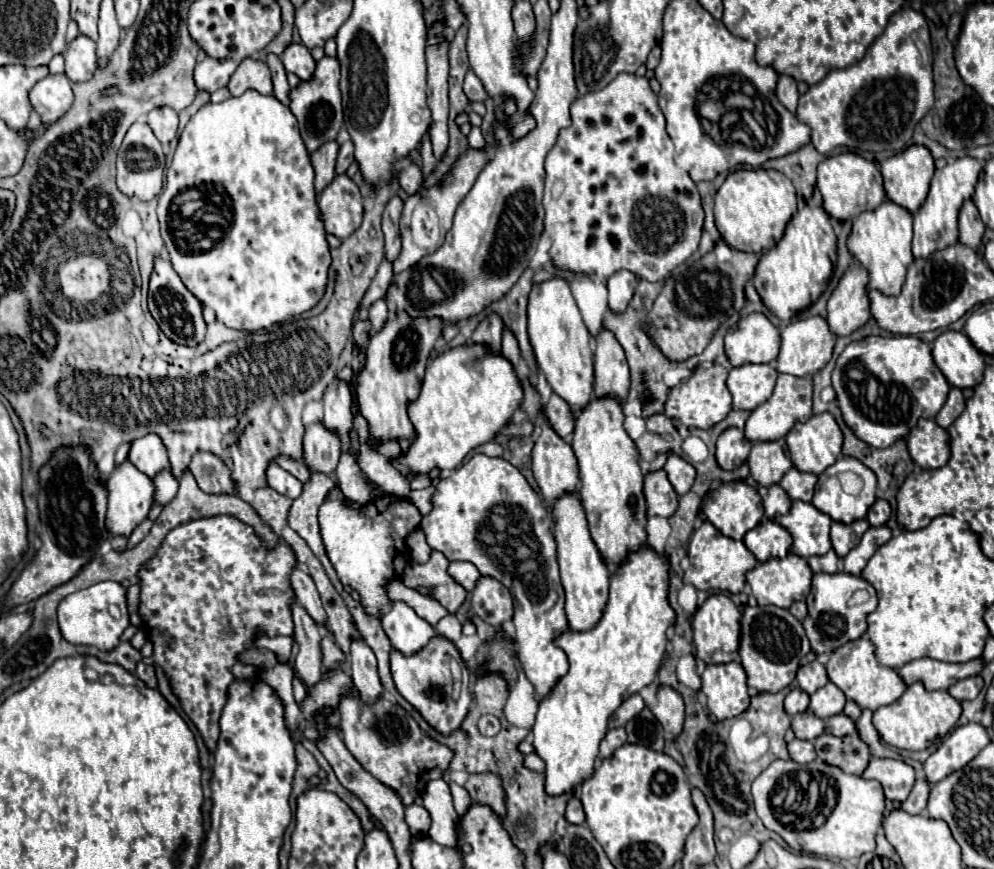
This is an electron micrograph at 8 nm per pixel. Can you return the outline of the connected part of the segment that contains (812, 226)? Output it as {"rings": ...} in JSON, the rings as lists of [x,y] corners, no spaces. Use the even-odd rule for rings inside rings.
{"rings":[[[823,208],[801,210],[787,224],[785,236],[775,248],[767,250],[755,266],[753,286],[757,288],[763,304],[781,320],[791,320],[801,310],[809,308],[827,288],[833,270],[829,254],[835,254],[835,232]]]}

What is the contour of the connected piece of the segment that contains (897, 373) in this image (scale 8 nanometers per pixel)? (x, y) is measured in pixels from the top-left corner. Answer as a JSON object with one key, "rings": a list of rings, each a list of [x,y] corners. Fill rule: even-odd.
{"rings":[[[869,336],[859,342],[851,342],[837,358],[833,370],[833,388],[845,424],[855,432],[855,436],[859,436],[859,440],[863,440],[871,448],[887,448],[895,444],[895,440],[905,438],[911,432],[911,428],[919,422],[919,418],[935,418],[949,394],[949,384],[933,362],[931,346],[915,336],[889,336],[889,338]],[[921,378],[927,380],[927,384],[921,390],[917,390],[913,382]]]}

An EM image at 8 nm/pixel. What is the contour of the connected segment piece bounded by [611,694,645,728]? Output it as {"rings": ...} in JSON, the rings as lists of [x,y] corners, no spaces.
{"rings":[[[633,694],[633,696],[627,698],[627,700],[617,708],[617,712],[613,714],[613,718],[611,718],[611,728],[613,728],[613,726],[625,726],[625,724],[627,724],[631,718],[635,718],[643,708],[645,708],[643,698],[641,698],[639,694]]]}

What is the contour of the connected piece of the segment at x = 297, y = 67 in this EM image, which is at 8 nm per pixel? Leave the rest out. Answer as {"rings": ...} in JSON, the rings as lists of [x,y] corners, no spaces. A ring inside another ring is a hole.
{"rings":[[[291,42],[283,54],[281,54],[283,66],[287,72],[297,74],[299,78],[311,78],[313,70],[315,70],[315,60],[311,58],[311,52],[297,42]]]}

